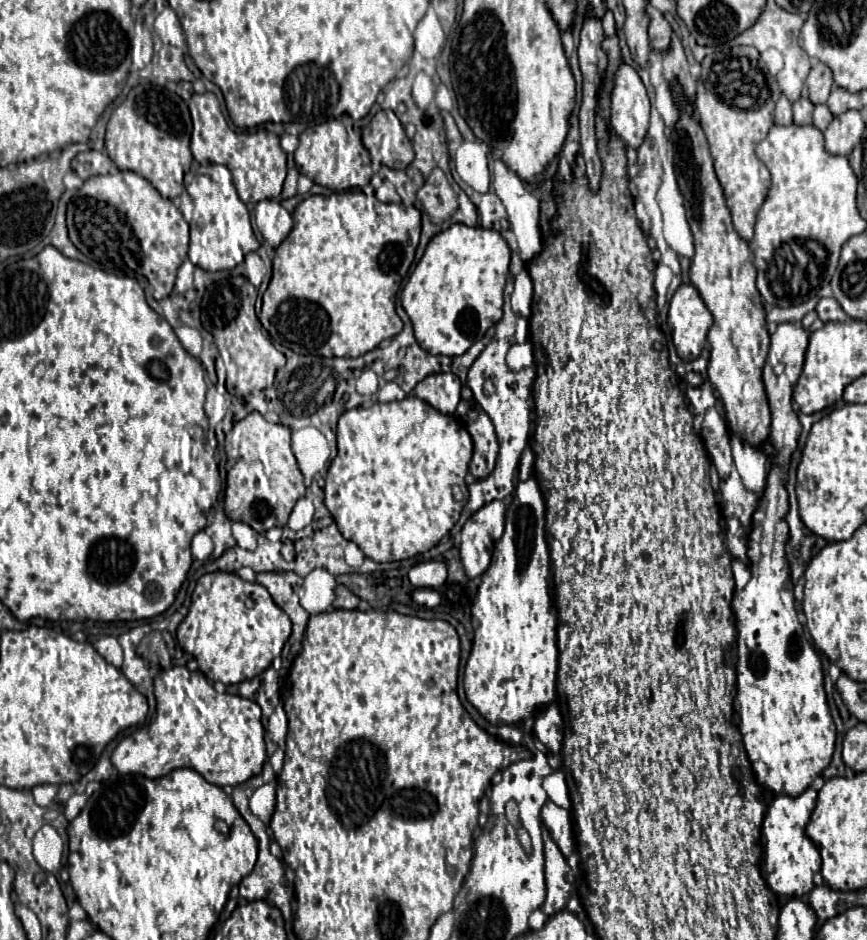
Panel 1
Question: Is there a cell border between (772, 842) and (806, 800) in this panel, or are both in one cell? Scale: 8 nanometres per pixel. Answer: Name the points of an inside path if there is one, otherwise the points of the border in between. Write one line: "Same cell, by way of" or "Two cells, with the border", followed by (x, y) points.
Same cell, by way of (781, 835), (786, 824)

